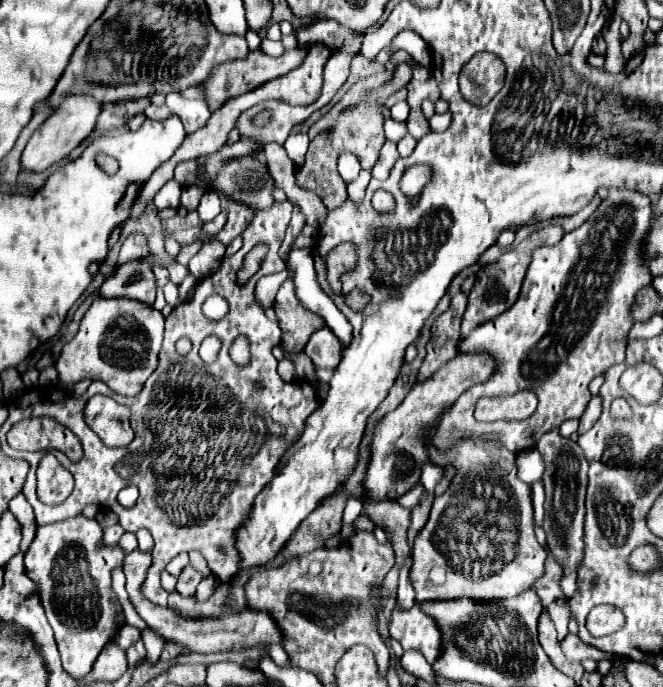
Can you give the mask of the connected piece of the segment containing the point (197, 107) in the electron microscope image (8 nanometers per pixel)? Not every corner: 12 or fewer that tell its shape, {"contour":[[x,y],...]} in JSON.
{"contour":[[167,95],[167,107],[190,133],[203,127],[211,111],[203,101]]}

